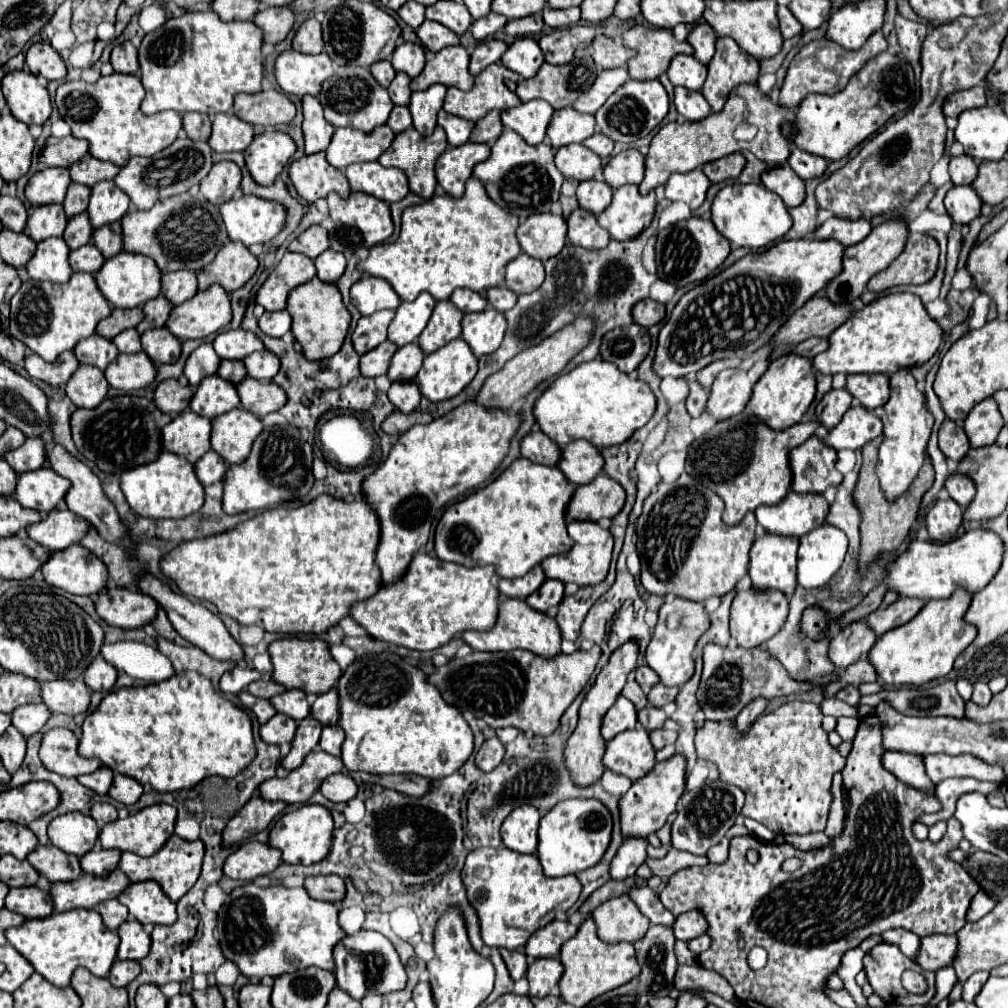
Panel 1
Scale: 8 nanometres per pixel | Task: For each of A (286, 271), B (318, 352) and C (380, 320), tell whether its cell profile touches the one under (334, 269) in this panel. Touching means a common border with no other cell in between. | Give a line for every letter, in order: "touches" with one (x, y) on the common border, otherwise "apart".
A: touches (315, 267)
B: touches (324, 281)
C: apart

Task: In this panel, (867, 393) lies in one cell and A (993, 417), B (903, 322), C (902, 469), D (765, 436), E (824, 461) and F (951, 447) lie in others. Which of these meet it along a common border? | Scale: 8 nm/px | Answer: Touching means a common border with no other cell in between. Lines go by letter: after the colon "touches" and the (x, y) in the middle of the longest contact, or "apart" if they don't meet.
A: apart
B: touches (868, 373)
C: touches (889, 389)
D: apart
E: apart
F: apart

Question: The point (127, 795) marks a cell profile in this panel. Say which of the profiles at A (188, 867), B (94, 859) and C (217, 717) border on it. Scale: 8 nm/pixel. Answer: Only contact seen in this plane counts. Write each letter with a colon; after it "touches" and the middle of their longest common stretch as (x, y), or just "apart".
A: apart
B: apart
C: touches (131, 777)

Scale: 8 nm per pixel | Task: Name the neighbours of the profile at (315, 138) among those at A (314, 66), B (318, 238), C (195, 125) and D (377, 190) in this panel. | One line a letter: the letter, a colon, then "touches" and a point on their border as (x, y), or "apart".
A: touches (309, 95)
B: apart
C: apart
D: apart

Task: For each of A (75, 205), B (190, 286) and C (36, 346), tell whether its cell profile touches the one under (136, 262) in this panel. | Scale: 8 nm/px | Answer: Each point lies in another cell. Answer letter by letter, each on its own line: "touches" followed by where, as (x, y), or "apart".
A: apart
B: touches (160, 283)
C: touches (102, 293)

